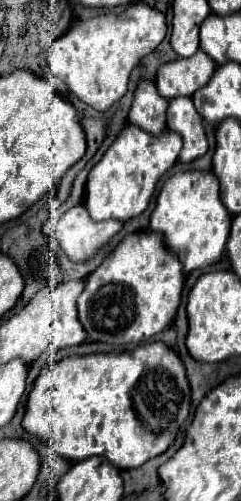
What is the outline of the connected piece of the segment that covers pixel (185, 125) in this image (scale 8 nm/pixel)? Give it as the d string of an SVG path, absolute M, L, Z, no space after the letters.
M190 97L170 99L168 111L166 111L166 125L168 129L176 131L184 139L184 147L178 155L180 163L190 163L208 151L208 141L202 127L202 119Z

